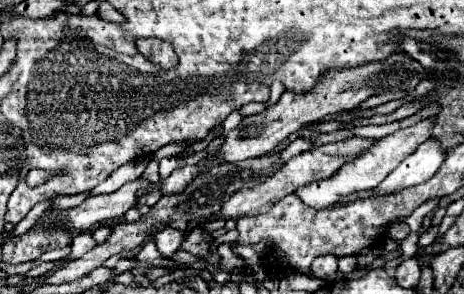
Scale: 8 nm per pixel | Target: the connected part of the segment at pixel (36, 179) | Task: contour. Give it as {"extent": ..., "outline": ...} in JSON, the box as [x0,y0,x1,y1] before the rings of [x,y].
{"extent":[27,170,55,188],"outline":[[[31,170],[29,174],[27,174],[27,186],[29,188],[35,188],[35,186],[41,186],[45,184],[45,180],[49,178],[49,176],[53,176],[55,172],[49,172],[49,170]]]}

